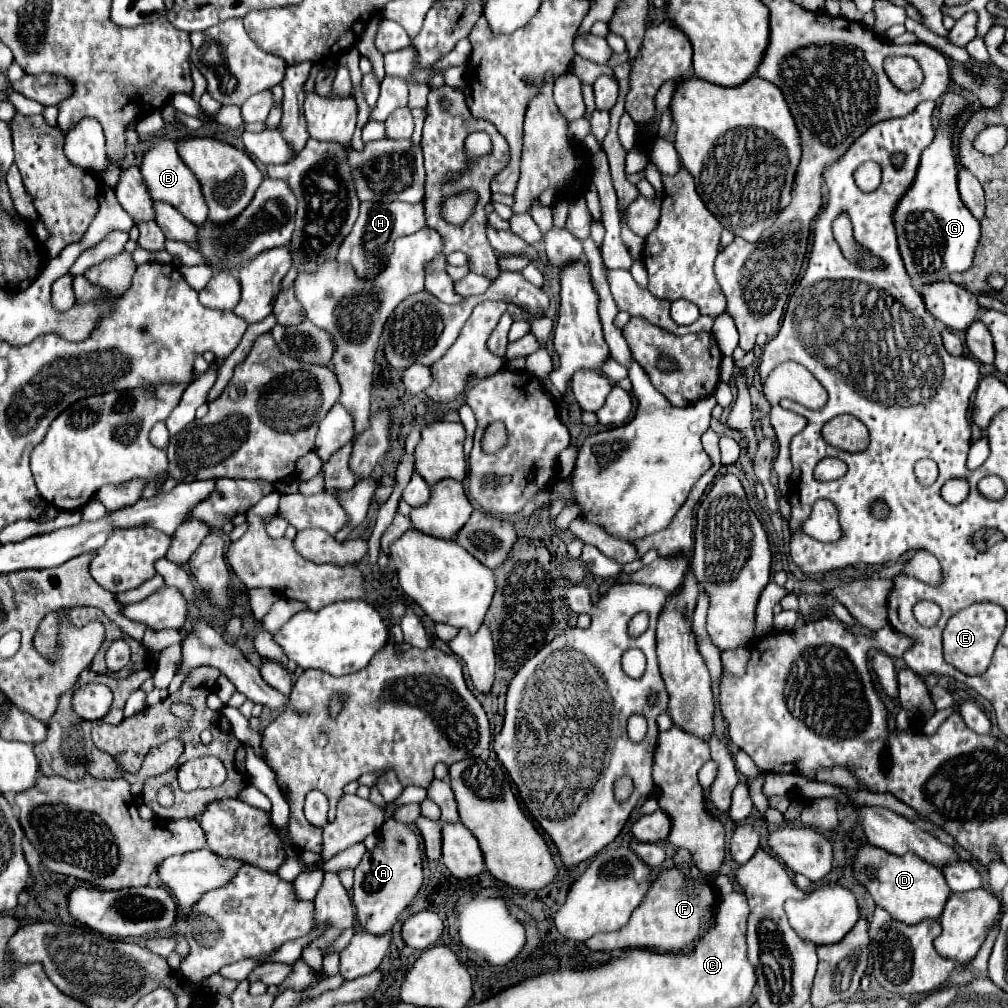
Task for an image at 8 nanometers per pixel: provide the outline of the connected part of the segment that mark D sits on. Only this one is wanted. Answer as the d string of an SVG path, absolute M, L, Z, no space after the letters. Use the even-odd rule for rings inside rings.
M862 846L854 860L854 880L864 884L874 902L888 910L894 920L904 924L918 924L922 920L940 920L940 914L950 898L948 884L940 868L924 862L916 854L894 856L876 846Z

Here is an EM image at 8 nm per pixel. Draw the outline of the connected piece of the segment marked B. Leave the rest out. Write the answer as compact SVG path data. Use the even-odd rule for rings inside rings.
M162 140L160 144L156 144L152 150L148 150L144 154L144 160L142 160L142 168L140 168L146 184L148 184L148 190L150 190L150 196L158 202L166 202L170 206L174 206L182 216L186 216L190 222L194 222L196 226L204 224L208 220L208 206L206 206L206 200L204 200L204 194L202 194L202 188L198 184L198 178L190 172L190 168L182 162L182 158L178 156L176 152L176 146L174 142L168 142L168 140Z

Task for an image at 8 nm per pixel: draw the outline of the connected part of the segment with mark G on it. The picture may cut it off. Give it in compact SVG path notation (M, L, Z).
M948 90L942 96L934 140L922 152L914 184L898 202L894 212L900 254L914 288L918 290L926 284L946 280L954 272L966 272L972 268L974 252L980 242L980 222L960 200L956 186L956 172L960 164L954 156L954 126L964 112L970 112L970 106L972 104L958 92Z

